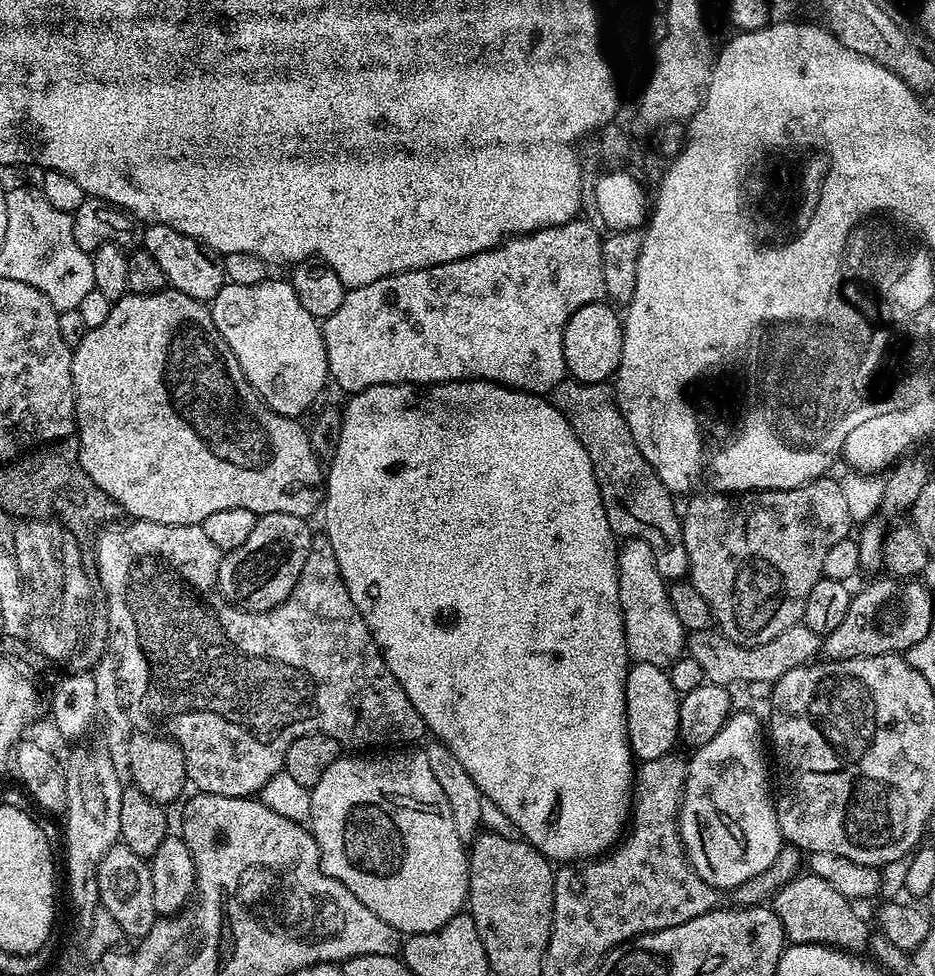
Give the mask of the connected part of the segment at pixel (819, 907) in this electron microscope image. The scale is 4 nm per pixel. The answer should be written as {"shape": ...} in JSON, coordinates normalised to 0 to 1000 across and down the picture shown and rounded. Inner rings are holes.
{"shape":[[[857,895],[836,908],[824,929],[839,949],[839,958],[848,967],[886,967],[912,977],[928,967],[928,947],[916,935],[917,927],[905,921],[888,904],[867,895]]]}

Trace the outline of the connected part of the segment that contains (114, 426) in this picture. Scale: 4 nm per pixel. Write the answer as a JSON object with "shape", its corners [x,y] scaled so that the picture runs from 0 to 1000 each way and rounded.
{"shape":[[[183,293],[165,301],[134,301],[130,306],[121,310],[113,330],[109,330],[109,334],[104,336],[94,337],[88,350],[83,350],[83,355],[77,358],[77,394],[81,401],[79,447],[86,453],[86,475],[96,491],[123,516],[127,516],[138,530],[174,537],[217,538],[225,527],[233,527],[233,523],[247,520],[262,520],[278,529],[296,525],[326,531],[333,530],[333,525],[343,524],[349,503],[349,484],[342,468],[334,459],[326,435],[321,435],[320,429],[297,424],[274,403],[272,395],[267,395],[263,383],[259,383],[255,367],[250,367],[237,342],[233,342],[226,319],[215,308],[203,305]]]}

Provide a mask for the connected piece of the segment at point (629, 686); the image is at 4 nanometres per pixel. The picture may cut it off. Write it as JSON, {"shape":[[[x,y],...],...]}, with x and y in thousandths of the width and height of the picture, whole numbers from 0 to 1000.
{"shape":[[[677,679],[672,685],[670,701],[670,740],[672,762],[677,776],[688,781],[708,777],[720,769],[727,758],[726,725],[728,710],[721,707],[713,688],[698,680]]]}

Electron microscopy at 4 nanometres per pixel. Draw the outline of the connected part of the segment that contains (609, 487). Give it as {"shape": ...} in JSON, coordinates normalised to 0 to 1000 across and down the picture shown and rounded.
{"shape":[[[605,387],[597,397],[591,398],[588,409],[596,420],[610,432],[614,445],[618,445],[618,453],[627,457],[627,465],[631,465],[631,473],[637,483],[637,493],[644,506],[644,518],[648,523],[648,531],[652,535],[660,550],[679,550],[689,553],[704,568],[707,579],[713,580],[713,589],[727,592],[733,589],[736,569],[732,563],[729,529],[720,505],[699,486],[699,482],[687,469],[678,449],[674,445],[674,436],[670,436],[667,426],[659,415],[658,401],[649,392],[628,393],[621,389]]]}

